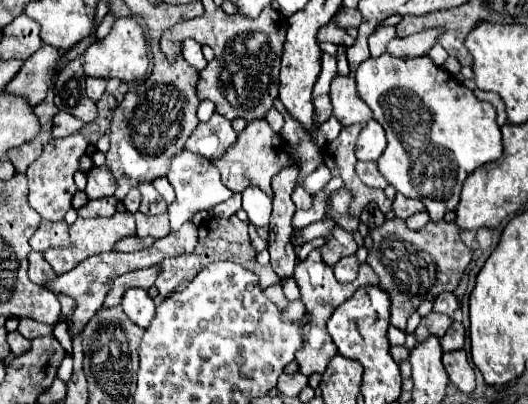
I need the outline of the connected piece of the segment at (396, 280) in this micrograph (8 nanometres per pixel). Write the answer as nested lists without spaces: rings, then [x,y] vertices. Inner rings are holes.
[[[387,219],[381,227],[369,231],[373,239],[373,249],[367,255],[367,263],[371,269],[379,275],[379,287],[383,287],[389,293],[391,299],[391,325],[405,331],[407,319],[417,311],[421,301],[425,299],[425,293],[429,293],[429,287],[433,287],[433,299],[441,295],[443,291],[455,291],[463,271],[471,263],[471,249],[465,247],[465,243],[459,237],[459,229],[455,223],[433,223],[429,221],[423,229],[411,231],[403,219]],[[435,273],[435,285],[431,285],[429,277]],[[413,281],[421,281],[421,285],[415,285]]]

